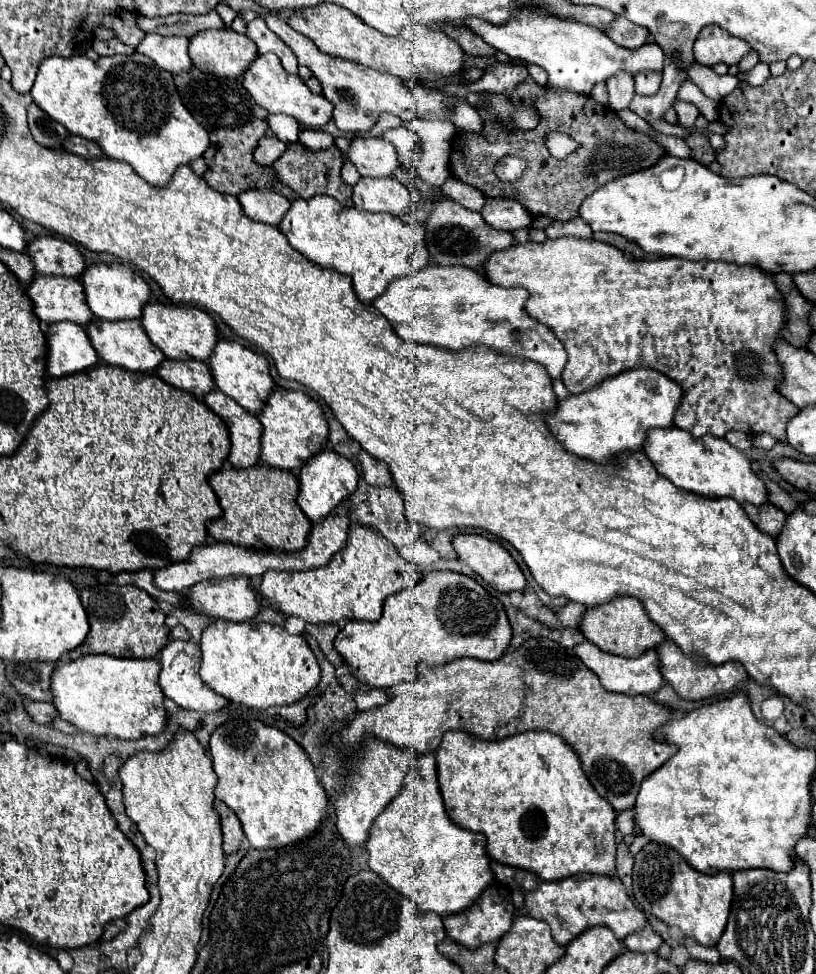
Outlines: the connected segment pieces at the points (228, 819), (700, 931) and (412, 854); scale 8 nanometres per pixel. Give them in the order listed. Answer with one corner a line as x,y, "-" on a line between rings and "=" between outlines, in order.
216,800
214,802
216,810
220,812
220,818
222,818
222,838
224,838
224,852
226,854
236,854
240,850
240,844
242,844
242,838
244,838
244,832
242,832
242,826
236,818
236,814
232,814
232,810
=
648,842
634,860
634,900
642,910
702,946
716,946
730,914
732,874
720,872
710,876
698,872
674,848
658,842
=
434,752
414,756
414,768
406,774
404,788
372,824
366,850
370,870
412,898
422,912
446,916
466,910
494,880
486,856
486,838
456,826
444,814

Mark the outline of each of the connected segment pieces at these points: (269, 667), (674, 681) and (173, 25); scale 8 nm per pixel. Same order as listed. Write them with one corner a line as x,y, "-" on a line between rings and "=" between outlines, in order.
214,618
204,630
200,638
200,652
202,652
202,666
200,666
200,678
212,686
214,692
220,696
244,704
248,708
270,708
270,706
286,706
294,704
308,690
312,690
320,682
320,666
316,662
316,656
312,654
306,640
298,634
288,634
278,624
266,624
266,622
230,622
222,618
=
664,640
658,648
656,654
660,658
660,672
662,676
672,684
672,688
686,700
702,700
702,698
710,698
710,696
726,696
728,692
732,692
738,684
742,684
748,674
744,670
744,666
740,666
740,662
726,662
726,664
712,664
706,658
698,658
698,656
688,656
684,654
672,640
=
212,10
210,14
200,14
200,16
192,16
192,14
172,14
166,18
148,18
138,14
136,24
140,26
140,30
144,32
156,32
156,34
164,34
164,36
194,36
198,30
208,30
208,28
226,28
224,22
220,22
220,16
216,14
216,10

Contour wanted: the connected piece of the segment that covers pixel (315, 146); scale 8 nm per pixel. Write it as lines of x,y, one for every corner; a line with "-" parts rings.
306,128
306,130
300,132
300,140
298,142
308,146
310,150
326,150
326,148
330,148
334,144
334,138
330,134
326,134
326,132
322,132
322,130

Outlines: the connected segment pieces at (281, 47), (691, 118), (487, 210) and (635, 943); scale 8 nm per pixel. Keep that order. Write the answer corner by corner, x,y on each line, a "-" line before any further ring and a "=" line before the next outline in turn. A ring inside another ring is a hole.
254,18
252,22
248,22
246,36
256,44
260,54
274,52
280,58
286,72
298,74
298,62
296,62
294,52
280,38
276,38
276,34
272,34
272,30
268,30
268,26
262,18
=
674,100
672,106
678,112
678,126
682,126
686,130
692,130
694,122
696,122
696,118
700,114
700,110
696,106
692,106
690,102
682,102
682,100
=
486,198
480,214
492,228
508,232
516,228
526,228
532,222
530,214
520,206
520,202
510,198
=
646,926
644,930
628,934
628,938
624,938
624,946
632,952
656,952
662,942
662,936
656,934
652,926

